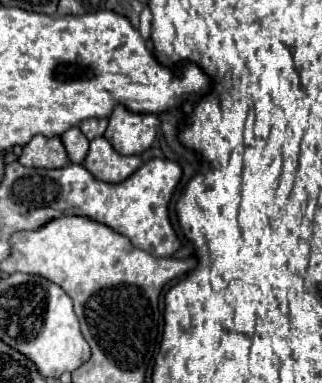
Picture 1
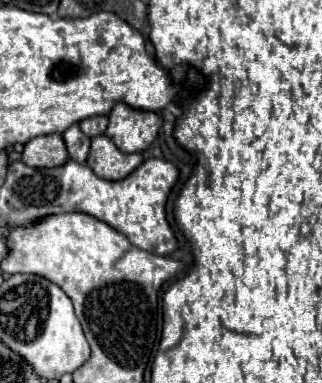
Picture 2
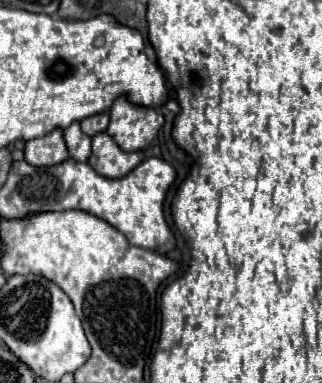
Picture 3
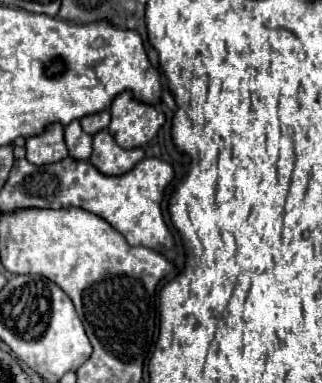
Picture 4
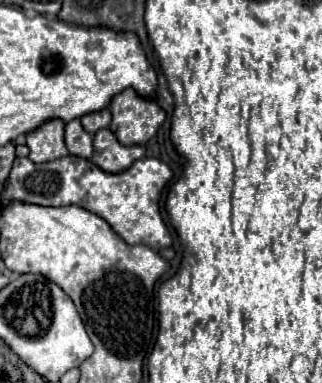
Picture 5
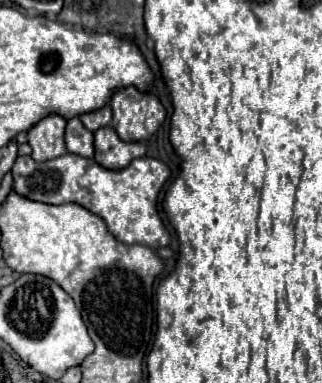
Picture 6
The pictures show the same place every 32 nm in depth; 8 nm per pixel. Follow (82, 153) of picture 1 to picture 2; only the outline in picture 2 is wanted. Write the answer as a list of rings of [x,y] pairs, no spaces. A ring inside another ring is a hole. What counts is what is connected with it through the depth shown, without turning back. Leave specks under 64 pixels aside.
[[[78,124],[70,126],[62,134],[62,138],[64,138],[64,144],[66,144],[66,150],[68,150],[70,160],[76,160],[76,162],[84,164],[86,158],[88,158],[88,152],[90,152],[90,138],[82,134],[80,126]]]

